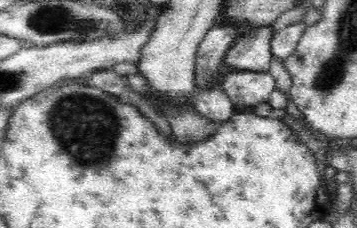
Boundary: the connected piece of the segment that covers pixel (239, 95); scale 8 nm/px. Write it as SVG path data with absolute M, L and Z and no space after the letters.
M230 70L220 86L234 105L254 107L269 102L277 82L270 73Z

